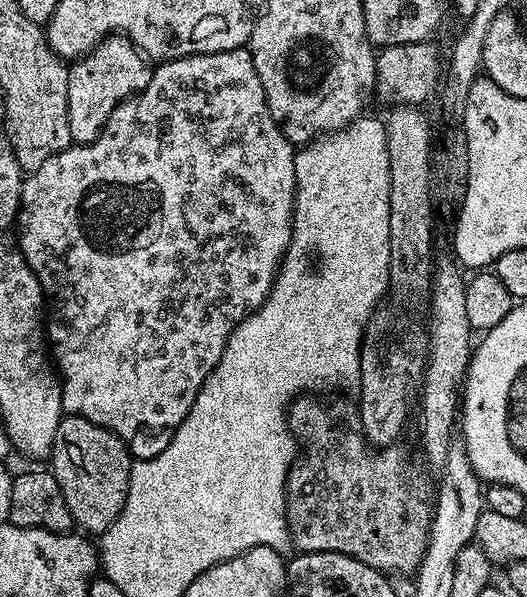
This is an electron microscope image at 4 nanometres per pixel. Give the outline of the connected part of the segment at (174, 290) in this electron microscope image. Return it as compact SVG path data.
M242 46L232 51L186 55L160 62L152 70L149 85L118 103L92 143L66 147L41 161L39 168L24 178L23 187L19 190L17 242L19 252L43 287L46 299L45 339L61 380L66 414L85 417L124 441L131 441L138 431L159 431L162 427L174 429L183 424L209 373L217 361L221 361L231 330L267 300L267 294L275 283L275 272L291 243L295 210L295 152L296 148L287 140L277 121L273 121L253 57L250 50Z

